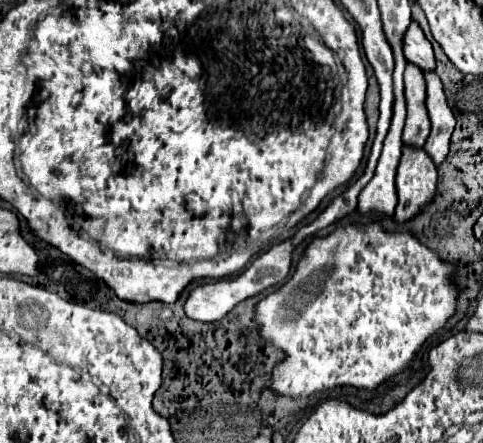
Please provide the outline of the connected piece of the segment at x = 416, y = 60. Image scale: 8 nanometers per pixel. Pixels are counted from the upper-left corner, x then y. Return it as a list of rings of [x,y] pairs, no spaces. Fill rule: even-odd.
[[[411,20],[411,26],[407,28],[407,34],[403,36],[403,52],[409,62],[419,66],[421,70],[433,70],[435,68],[435,58],[433,58],[433,48],[429,40],[425,38],[421,26]]]

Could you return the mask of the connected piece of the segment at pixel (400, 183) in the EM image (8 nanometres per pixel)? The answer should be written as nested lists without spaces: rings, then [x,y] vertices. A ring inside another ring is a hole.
[[[403,144],[395,184],[399,200],[395,218],[405,222],[433,198],[437,186],[437,166],[425,150],[415,150],[415,146]]]

